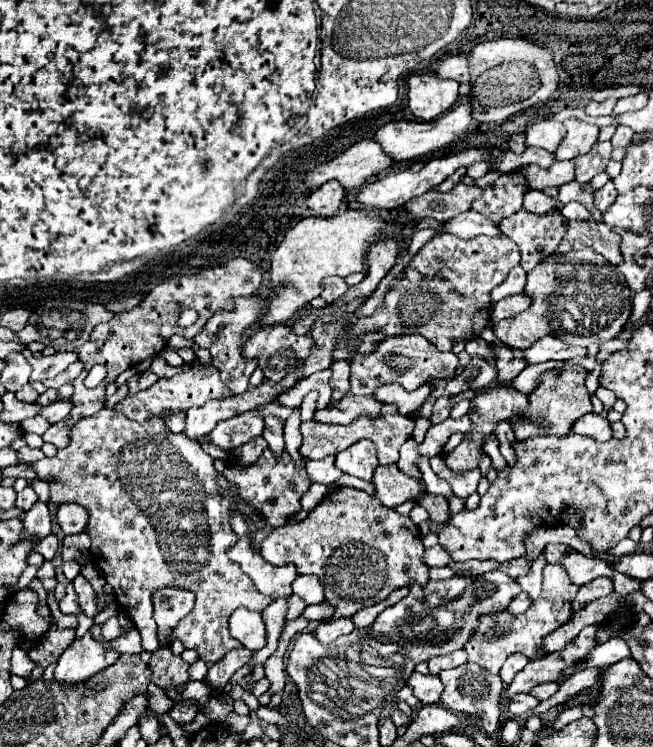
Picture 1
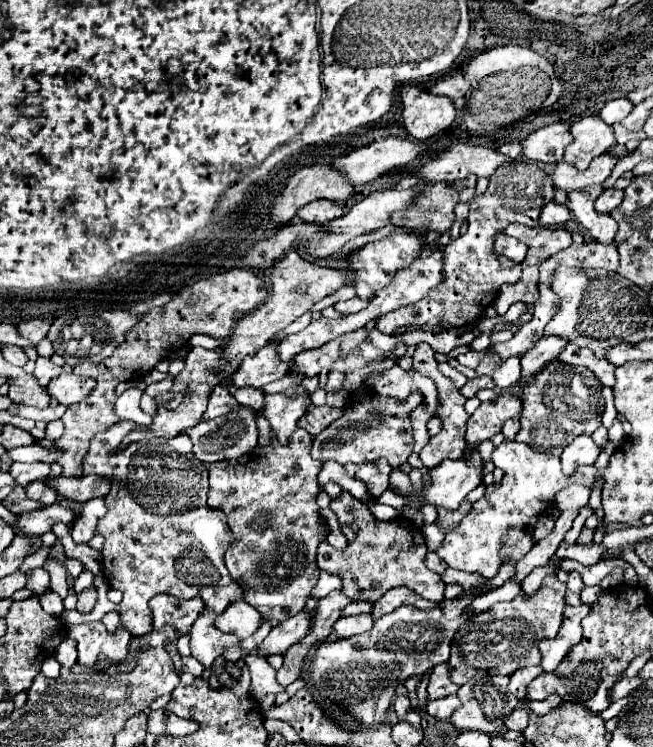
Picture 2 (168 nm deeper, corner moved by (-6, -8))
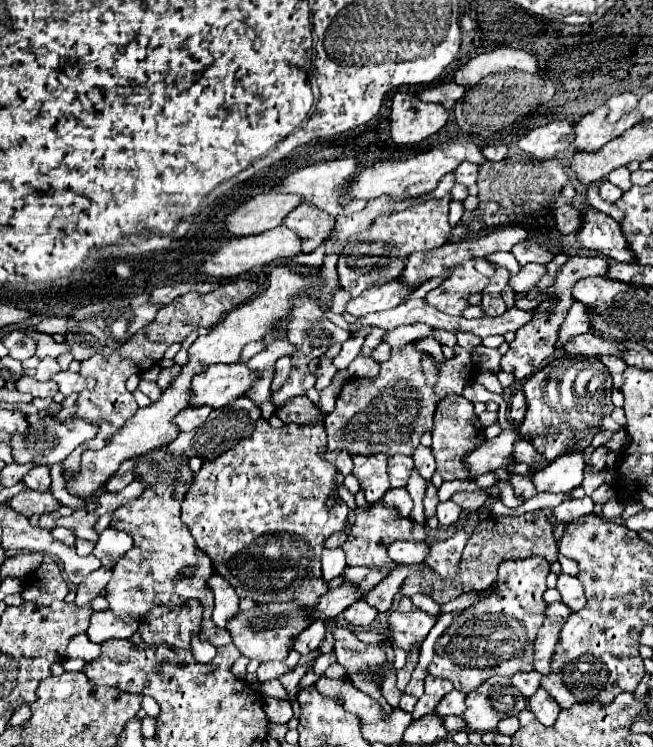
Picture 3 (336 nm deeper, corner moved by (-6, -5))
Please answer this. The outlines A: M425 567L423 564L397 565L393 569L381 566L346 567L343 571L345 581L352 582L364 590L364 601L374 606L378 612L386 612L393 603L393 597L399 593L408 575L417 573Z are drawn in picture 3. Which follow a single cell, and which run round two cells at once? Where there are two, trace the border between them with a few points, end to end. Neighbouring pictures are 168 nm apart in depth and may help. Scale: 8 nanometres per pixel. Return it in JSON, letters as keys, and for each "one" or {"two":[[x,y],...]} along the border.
{"A":{"two":[[391,569],[385,578],[365,593]]}}

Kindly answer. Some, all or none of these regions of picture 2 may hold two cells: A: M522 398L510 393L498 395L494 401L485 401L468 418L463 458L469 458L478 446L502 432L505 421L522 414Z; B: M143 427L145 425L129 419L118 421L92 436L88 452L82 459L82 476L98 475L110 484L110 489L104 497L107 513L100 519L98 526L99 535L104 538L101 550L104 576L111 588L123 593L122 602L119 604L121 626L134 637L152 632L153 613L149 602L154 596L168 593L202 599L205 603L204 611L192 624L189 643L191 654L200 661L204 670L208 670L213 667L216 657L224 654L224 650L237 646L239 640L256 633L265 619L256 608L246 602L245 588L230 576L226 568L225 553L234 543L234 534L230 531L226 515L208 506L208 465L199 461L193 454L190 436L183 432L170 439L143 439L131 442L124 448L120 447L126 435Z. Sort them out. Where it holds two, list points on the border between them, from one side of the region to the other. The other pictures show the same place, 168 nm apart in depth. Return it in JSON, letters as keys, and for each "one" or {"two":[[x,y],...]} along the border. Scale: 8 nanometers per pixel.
{"A":"one","B":{"two":[[244,600],[233,602],[216,619],[216,625],[222,631],[232,633],[239,639]]}}

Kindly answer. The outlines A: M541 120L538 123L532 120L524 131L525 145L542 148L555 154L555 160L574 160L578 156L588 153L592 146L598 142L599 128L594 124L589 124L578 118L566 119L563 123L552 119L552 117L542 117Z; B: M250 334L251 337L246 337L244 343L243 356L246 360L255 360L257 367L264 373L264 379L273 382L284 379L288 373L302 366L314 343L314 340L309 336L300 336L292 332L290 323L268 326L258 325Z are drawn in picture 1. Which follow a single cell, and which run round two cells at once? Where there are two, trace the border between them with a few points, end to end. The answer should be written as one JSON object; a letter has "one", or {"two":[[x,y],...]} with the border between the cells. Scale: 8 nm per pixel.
{"A":{"two":[[563,123],[564,136],[557,146],[555,153]]},"B":"one"}

